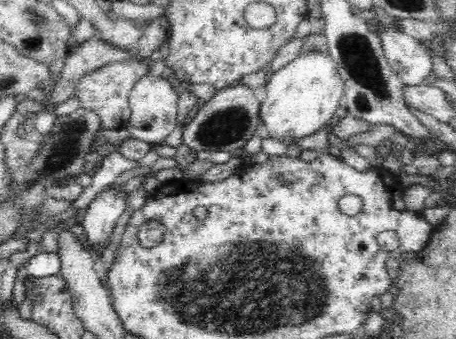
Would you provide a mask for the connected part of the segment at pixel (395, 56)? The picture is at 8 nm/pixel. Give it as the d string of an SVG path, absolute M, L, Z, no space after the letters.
M375 26L374 33L382 42L382 48L386 53L386 57L392 71L400 78L404 86L417 86L425 83L426 77L432 71L432 57L429 55L427 43L413 39L410 35L403 33L400 27L382 27Z

